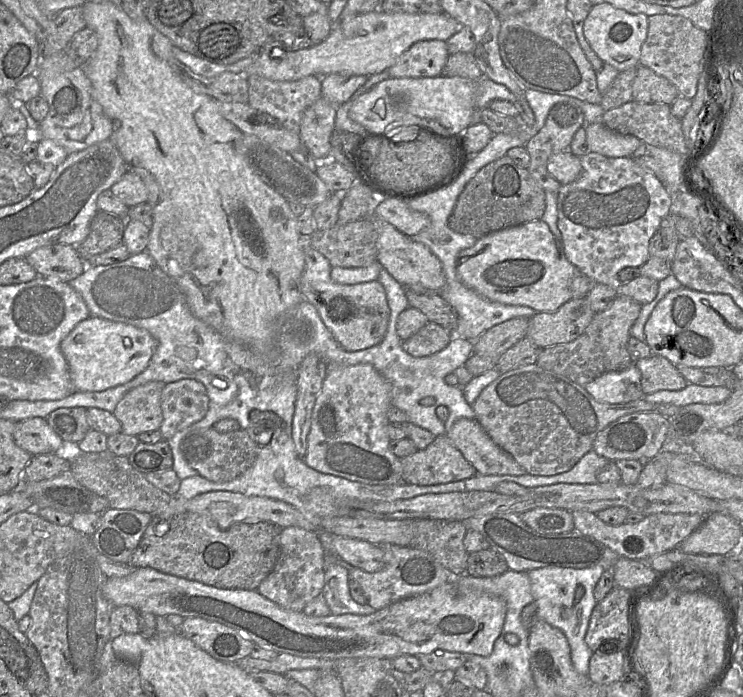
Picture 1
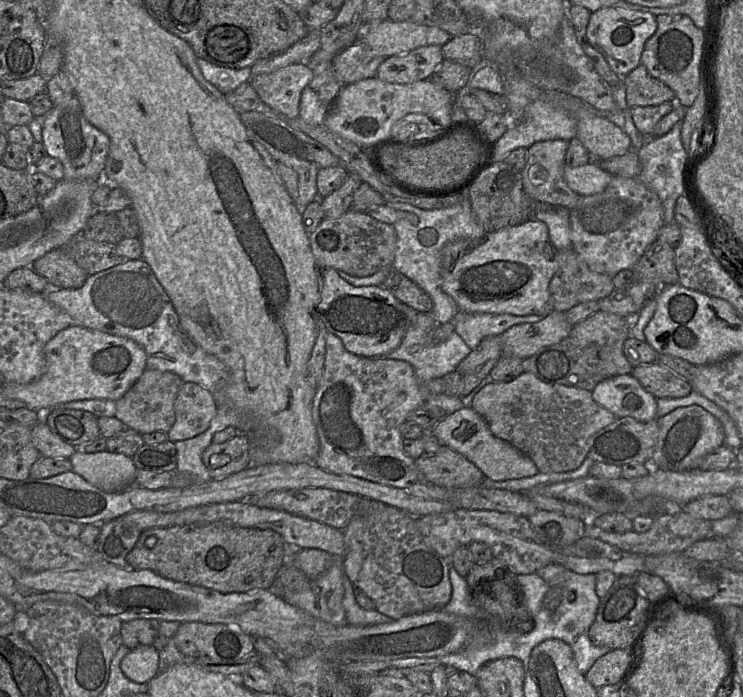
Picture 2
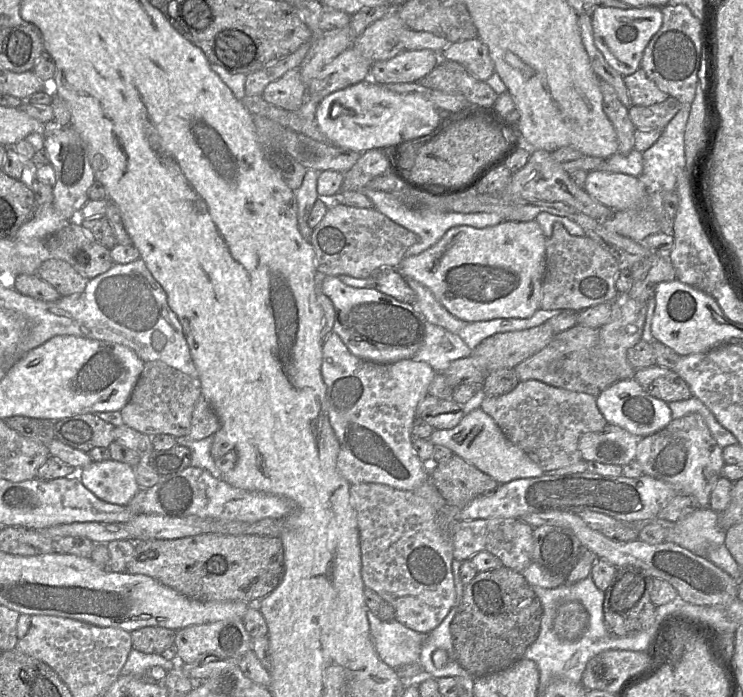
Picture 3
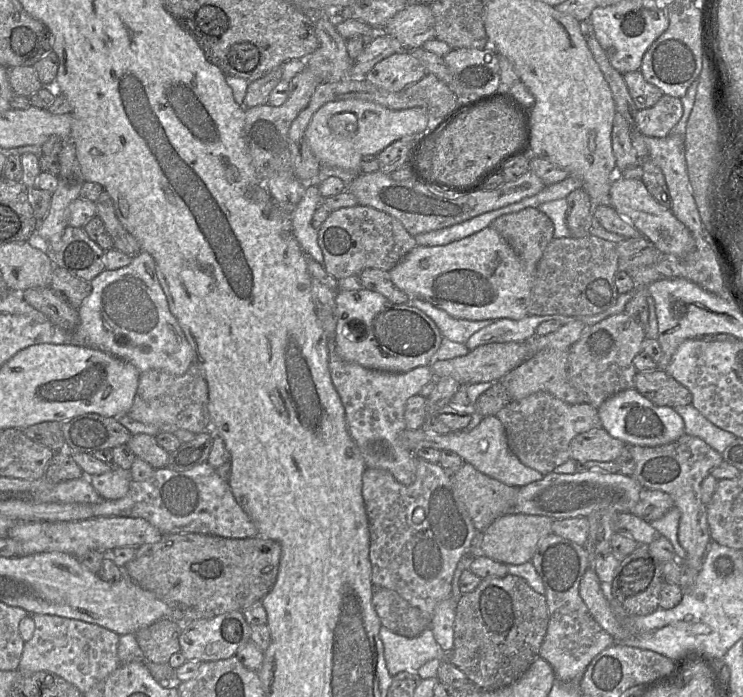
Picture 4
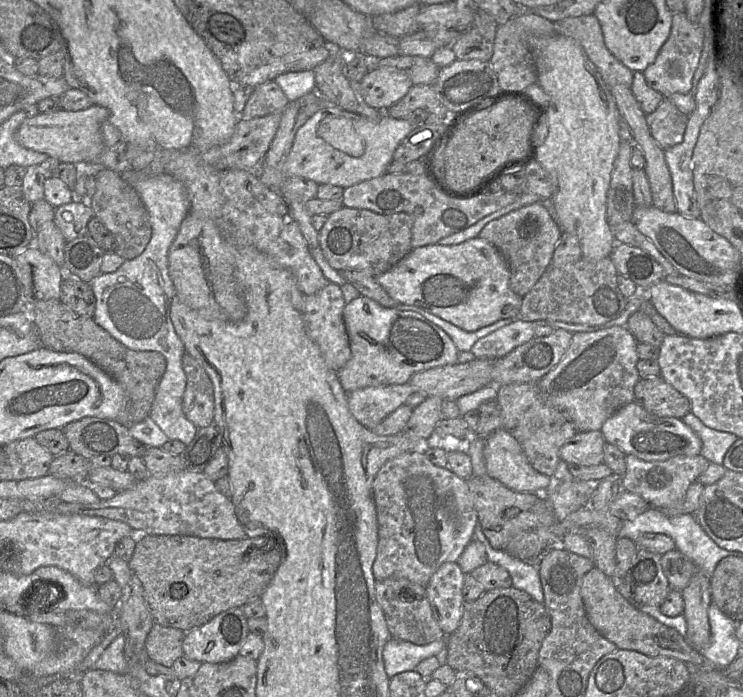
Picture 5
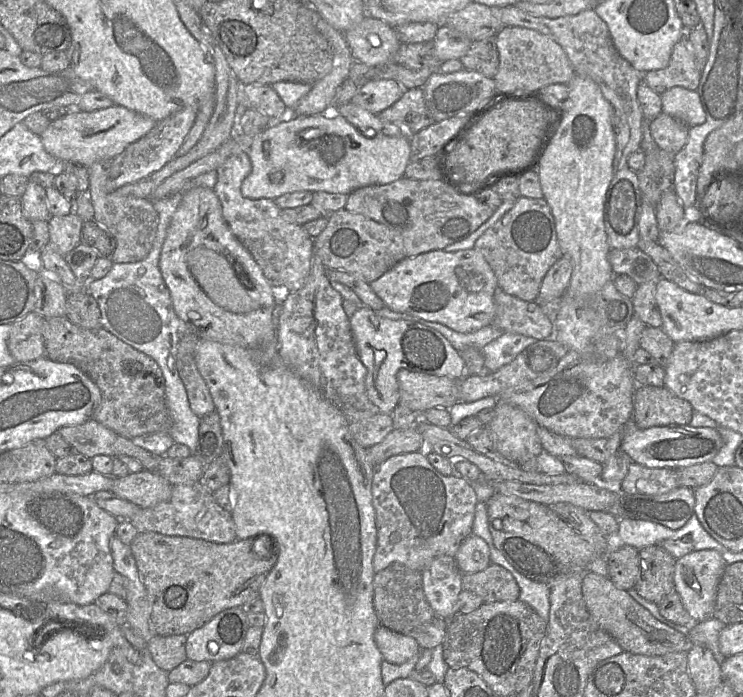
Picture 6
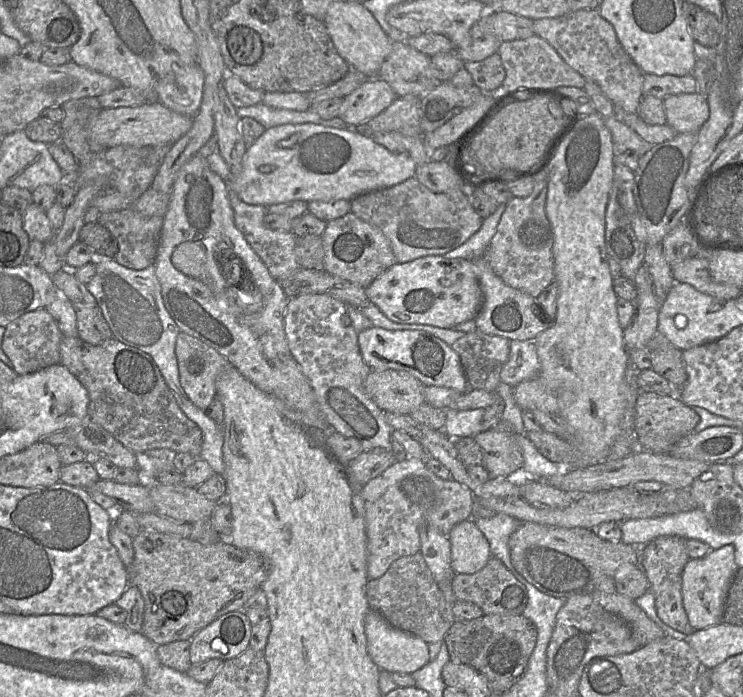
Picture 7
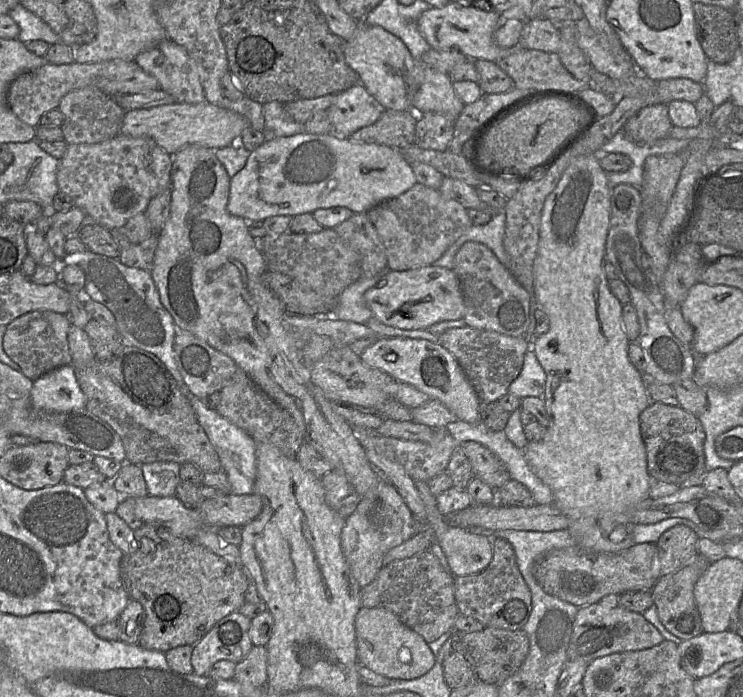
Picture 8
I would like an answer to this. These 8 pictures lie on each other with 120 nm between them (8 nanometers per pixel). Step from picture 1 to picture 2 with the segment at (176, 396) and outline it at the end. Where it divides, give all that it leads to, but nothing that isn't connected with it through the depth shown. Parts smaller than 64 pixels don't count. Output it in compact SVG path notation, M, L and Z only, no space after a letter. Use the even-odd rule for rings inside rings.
M186 382L177 393L174 411L175 423L167 433L167 438L175 443L205 432L217 413L217 404L207 389Z

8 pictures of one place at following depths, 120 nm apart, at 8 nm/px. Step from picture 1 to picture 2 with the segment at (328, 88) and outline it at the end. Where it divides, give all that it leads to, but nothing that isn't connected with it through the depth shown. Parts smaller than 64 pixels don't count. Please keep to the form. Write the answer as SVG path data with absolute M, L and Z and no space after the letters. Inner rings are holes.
M355 42L351 46L342 50L330 63L335 77L343 85L349 85L363 79L377 76L379 66L384 62L386 57L378 55L365 43Z

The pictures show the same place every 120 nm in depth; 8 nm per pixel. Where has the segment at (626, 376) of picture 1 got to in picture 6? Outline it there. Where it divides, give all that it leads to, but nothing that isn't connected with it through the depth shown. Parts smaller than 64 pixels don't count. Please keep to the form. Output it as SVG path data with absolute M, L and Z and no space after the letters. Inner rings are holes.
M631 418L622 429L621 445L630 458L640 464L651 468L666 467L680 469L707 461L723 446L721 435L712 428L692 427L688 425L654 426L641 429Z

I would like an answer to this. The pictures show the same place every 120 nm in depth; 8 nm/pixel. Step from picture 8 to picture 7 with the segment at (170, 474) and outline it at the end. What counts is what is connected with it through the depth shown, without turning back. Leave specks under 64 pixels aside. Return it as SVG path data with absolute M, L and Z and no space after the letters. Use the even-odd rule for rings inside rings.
M160 448L135 454L139 483L151 488L159 483L158 475L160 472L174 467L173 462L177 453L171 449Z

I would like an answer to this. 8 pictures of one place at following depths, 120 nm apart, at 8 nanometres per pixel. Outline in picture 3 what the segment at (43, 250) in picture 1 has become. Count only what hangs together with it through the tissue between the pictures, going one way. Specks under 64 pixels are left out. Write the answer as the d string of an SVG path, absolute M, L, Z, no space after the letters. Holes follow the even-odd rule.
M47 256L43 257L37 274L53 286L61 297L82 293L90 280L80 275L67 262Z

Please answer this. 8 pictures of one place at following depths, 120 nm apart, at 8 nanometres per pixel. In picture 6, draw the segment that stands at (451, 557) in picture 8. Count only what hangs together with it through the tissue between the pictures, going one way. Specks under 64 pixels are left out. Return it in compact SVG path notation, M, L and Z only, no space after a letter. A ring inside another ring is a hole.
M474 534L463 540L454 559L462 574L480 572L491 564L487 543Z

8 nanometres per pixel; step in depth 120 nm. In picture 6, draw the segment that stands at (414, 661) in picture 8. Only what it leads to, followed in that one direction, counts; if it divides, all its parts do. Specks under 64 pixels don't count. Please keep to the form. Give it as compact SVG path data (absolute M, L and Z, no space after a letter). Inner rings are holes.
M381 624L374 632L374 640L383 660L396 665L407 662L421 650L414 638L392 631Z

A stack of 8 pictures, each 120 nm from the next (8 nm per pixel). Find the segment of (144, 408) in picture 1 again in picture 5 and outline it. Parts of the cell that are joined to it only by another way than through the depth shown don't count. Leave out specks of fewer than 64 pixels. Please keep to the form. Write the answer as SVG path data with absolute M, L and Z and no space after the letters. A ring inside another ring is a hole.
M187 353L182 357L182 367L186 374L182 410L197 428L208 427L214 422L212 382L200 363Z

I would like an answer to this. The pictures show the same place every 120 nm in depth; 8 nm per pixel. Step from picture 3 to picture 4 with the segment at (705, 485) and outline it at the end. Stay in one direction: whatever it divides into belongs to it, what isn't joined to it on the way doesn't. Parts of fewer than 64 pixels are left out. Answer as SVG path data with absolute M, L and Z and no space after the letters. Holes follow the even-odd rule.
M686 433L664 445L628 447L635 461L633 477L643 489L660 490L669 494L674 506L680 511L678 540L686 552L686 558L682 561L682 574L678 585L684 590L693 585L710 548L707 505L701 499L701 483L723 461L722 454L702 439Z

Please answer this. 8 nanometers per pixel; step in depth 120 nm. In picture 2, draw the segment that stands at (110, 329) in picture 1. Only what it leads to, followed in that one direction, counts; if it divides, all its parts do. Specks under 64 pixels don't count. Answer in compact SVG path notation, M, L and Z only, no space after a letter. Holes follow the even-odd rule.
M69 326L57 333L45 346L46 370L36 381L28 384L4 385L3 394L13 400L20 400L30 410L52 410L61 404L85 399L109 399L117 401L139 379L147 367L147 354L135 341L102 331L80 326Z

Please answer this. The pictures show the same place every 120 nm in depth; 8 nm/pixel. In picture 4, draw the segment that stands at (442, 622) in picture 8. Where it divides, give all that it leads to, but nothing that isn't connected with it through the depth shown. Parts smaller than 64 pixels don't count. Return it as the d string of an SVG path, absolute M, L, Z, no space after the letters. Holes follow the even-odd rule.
M373 585L372 604L381 625L396 634L413 638L430 628L431 618L393 590Z

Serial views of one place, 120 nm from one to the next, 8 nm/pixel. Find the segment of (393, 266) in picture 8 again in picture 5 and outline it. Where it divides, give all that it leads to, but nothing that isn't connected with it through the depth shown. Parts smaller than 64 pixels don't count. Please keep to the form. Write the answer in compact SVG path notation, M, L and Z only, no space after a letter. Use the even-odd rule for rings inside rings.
M386 172L379 177L345 188L343 206L366 209L382 215L406 213L413 216L411 247L414 249L438 244L442 238L463 231L484 217L515 202L519 196L502 188L495 194L484 193L469 199L459 199L448 194L429 174Z

